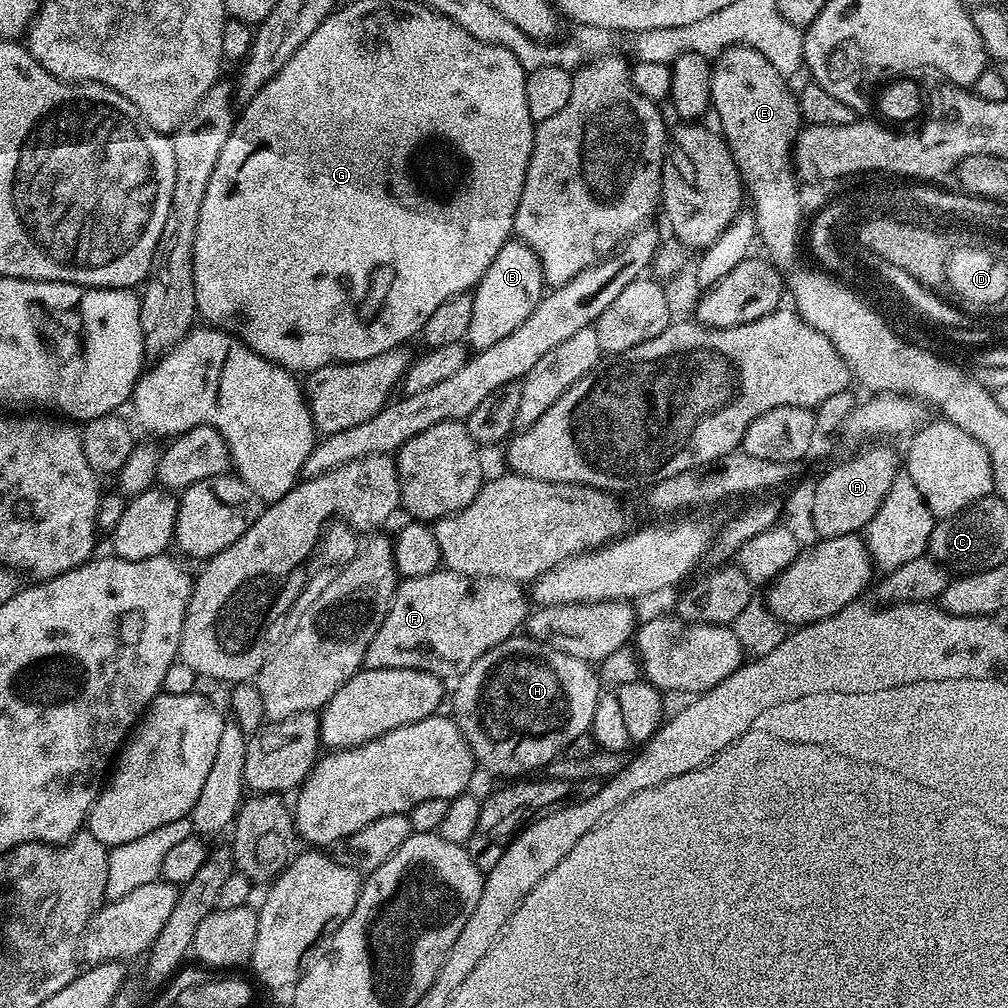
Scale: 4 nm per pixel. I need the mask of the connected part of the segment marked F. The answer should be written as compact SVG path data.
M447 570L401 579L394 602L366 650L364 668L413 668L441 678L459 678L482 654L525 627L530 600L520 588L515 580L473 579Z

